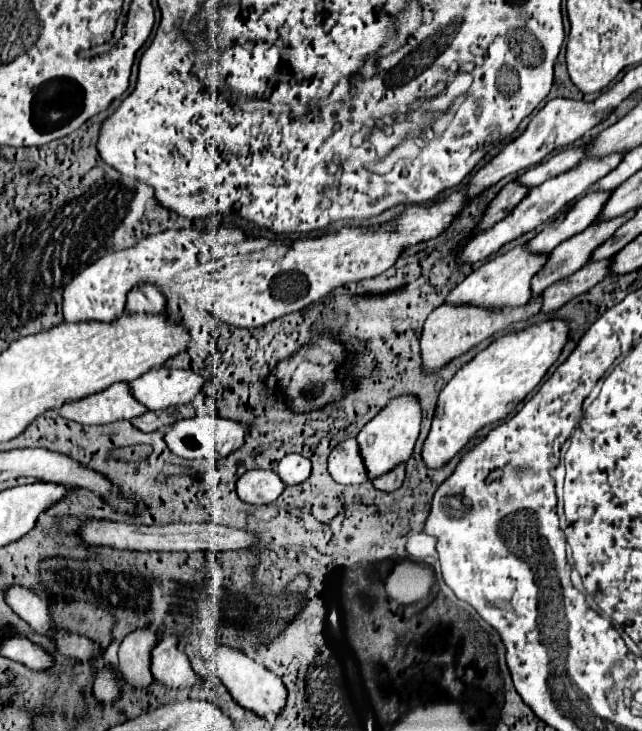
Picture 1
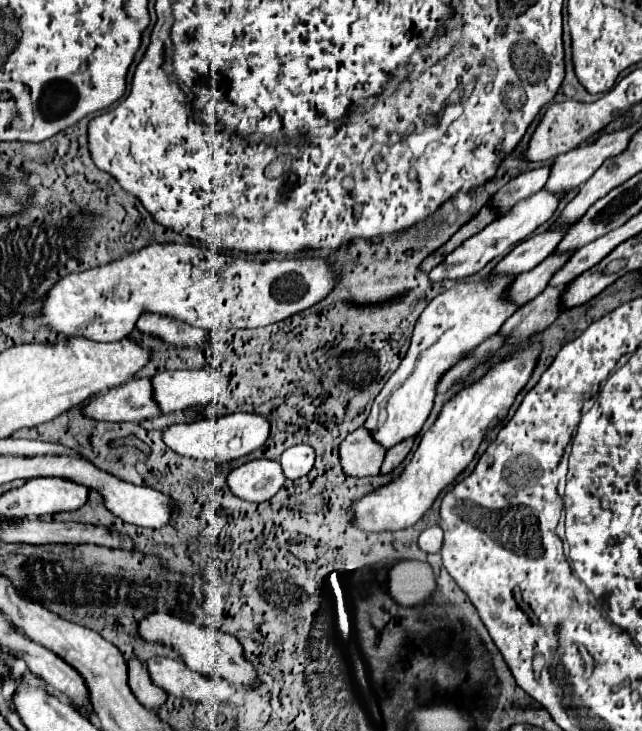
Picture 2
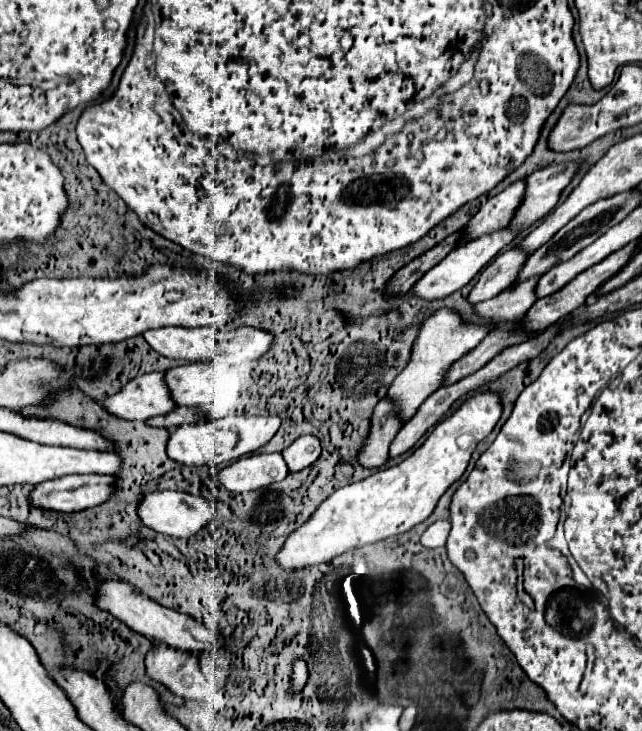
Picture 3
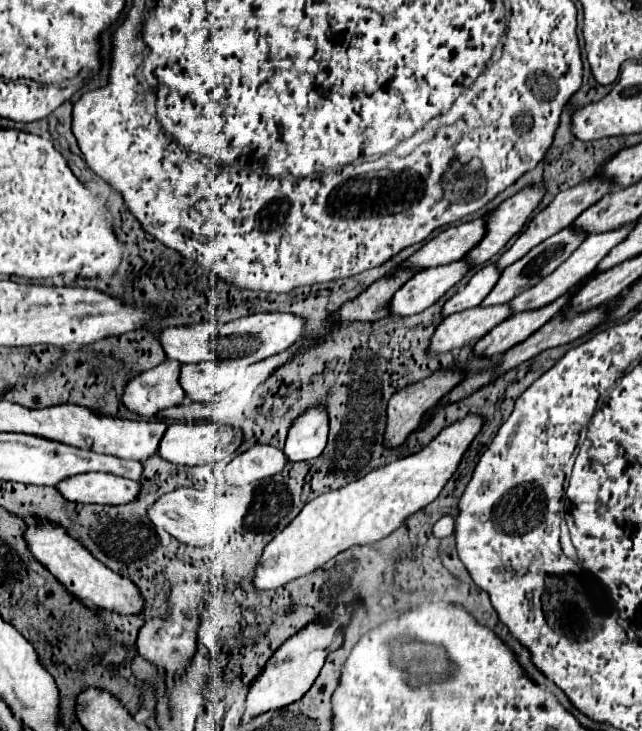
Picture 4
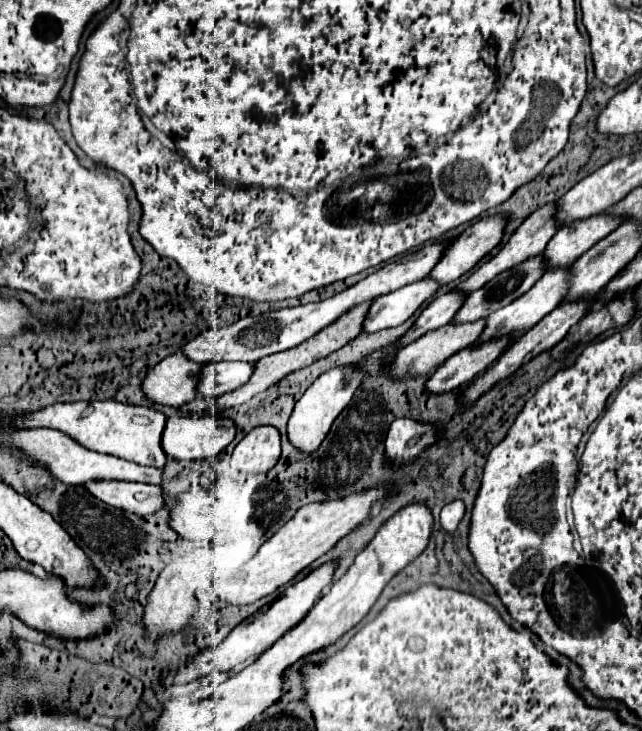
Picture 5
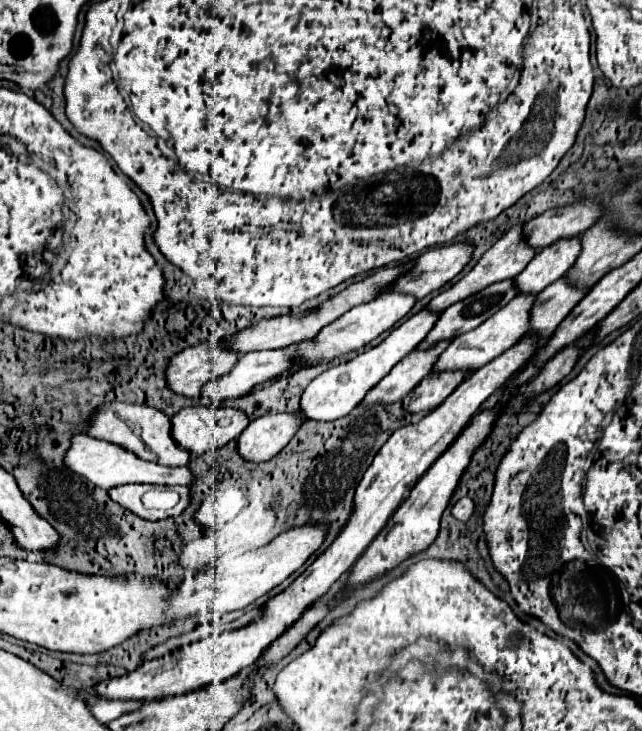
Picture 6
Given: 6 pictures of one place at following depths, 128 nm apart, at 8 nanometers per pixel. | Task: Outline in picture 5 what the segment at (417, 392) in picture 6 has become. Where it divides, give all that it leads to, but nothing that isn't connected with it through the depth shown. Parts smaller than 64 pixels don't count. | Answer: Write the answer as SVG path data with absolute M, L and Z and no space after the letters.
M500 340L500 344L482 344L480 348L466 348L456 352L444 364L440 364L434 374L430 374L430 378L426 380L426 392L440 394L474 380L492 362L498 360L506 346L508 340Z

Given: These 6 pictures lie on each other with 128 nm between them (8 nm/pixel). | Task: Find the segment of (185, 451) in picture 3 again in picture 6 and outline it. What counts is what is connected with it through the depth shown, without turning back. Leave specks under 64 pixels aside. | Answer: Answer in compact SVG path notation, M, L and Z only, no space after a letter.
M190 406L182 408L172 416L172 438L182 444L182 448L192 454L204 454L226 446L230 440L236 440L242 430L248 426L248 416L238 408L210 408L210 406Z

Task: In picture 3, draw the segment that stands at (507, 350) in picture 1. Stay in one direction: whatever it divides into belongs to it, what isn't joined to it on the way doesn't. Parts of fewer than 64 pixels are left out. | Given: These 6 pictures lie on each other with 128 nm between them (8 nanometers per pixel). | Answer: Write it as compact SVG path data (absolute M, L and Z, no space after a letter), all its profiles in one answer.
M474 394L452 416L438 422L426 442L400 464L378 470L368 478L342 486L330 494L312 516L288 534L274 560L280 570L292 572L330 562L332 558L402 534L424 522L440 496L464 474L470 454L500 420L502 406L498 394Z

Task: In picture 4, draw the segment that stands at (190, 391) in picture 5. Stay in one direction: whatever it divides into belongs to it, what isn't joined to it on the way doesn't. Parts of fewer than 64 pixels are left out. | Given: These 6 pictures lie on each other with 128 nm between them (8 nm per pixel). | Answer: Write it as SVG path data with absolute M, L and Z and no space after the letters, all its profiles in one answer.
M166 360L152 370L146 370L128 382L122 396L124 404L146 418L152 418L164 408L184 402L184 390L180 388L180 368L176 360Z

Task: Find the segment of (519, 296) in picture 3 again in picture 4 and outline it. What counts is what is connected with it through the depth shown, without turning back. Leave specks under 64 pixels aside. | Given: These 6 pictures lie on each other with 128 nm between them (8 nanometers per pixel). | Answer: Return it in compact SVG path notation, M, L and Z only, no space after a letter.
M508 304L472 308L446 316L434 330L428 354L446 354L480 340L486 332L508 318Z

